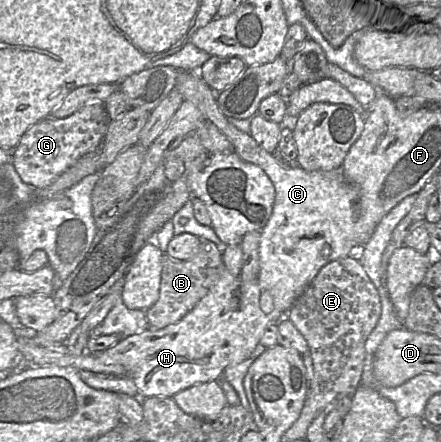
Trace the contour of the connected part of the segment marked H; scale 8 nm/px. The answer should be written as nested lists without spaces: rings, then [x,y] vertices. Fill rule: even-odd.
[[[224,269],[210,291],[180,321],[162,329],[149,328],[140,334],[123,337],[116,345],[100,353],[100,358],[110,358],[123,365],[127,376],[132,378],[139,389],[139,397],[173,397],[182,390],[199,383],[220,381],[227,367],[236,365],[249,358],[269,324],[279,323],[286,317],[275,309],[266,314],[260,306],[261,288],[258,281],[245,282],[239,276]]]

